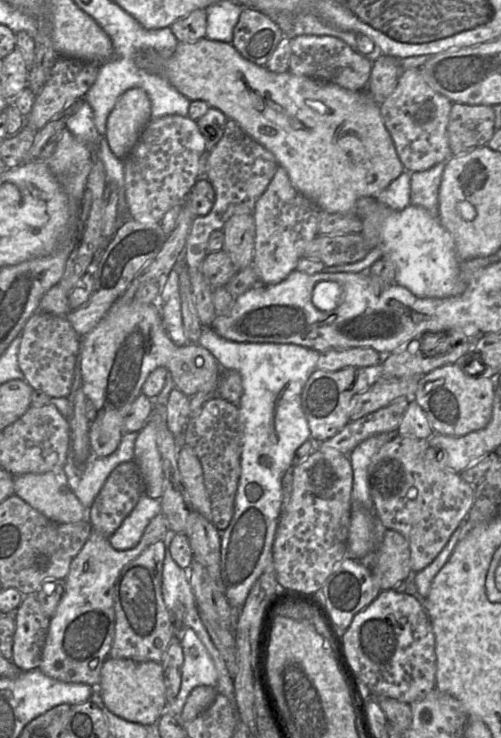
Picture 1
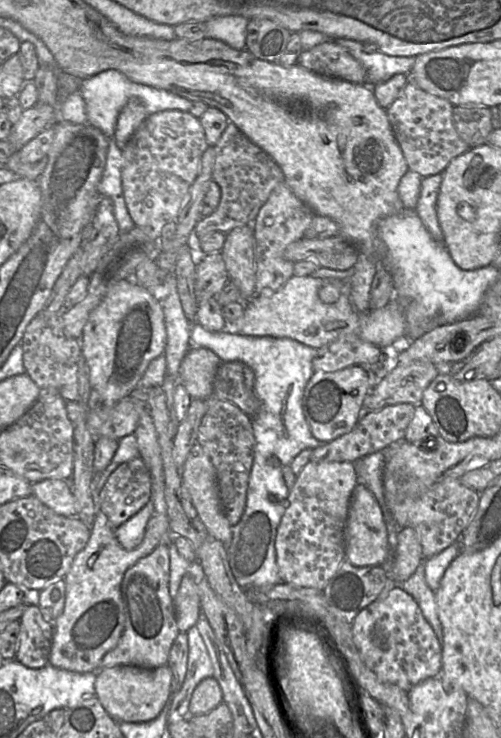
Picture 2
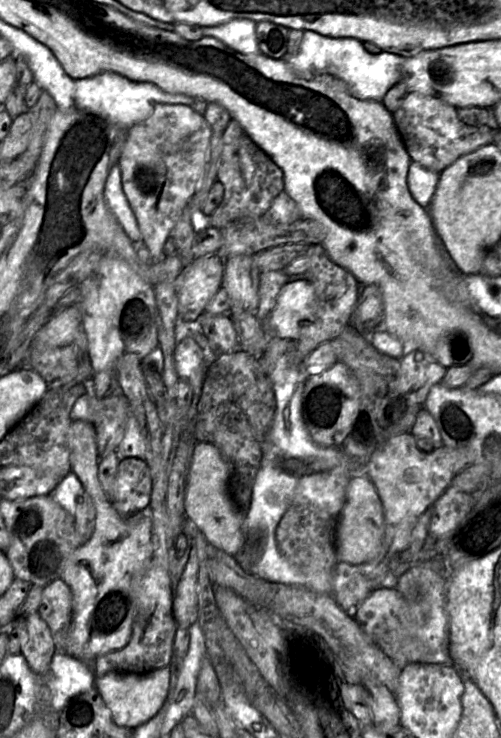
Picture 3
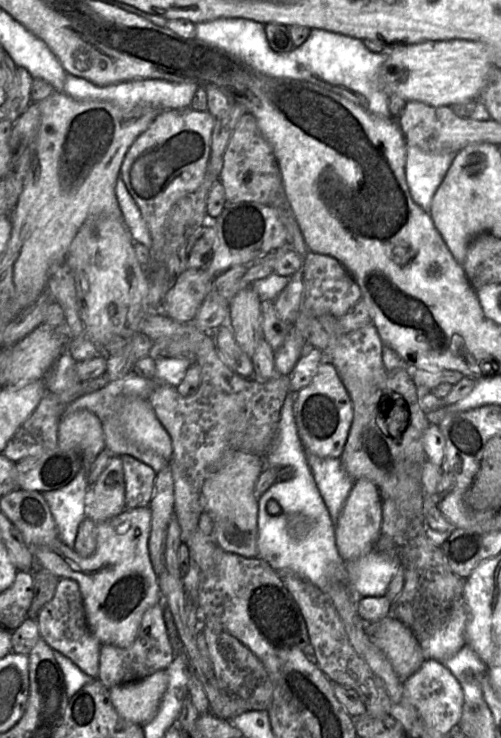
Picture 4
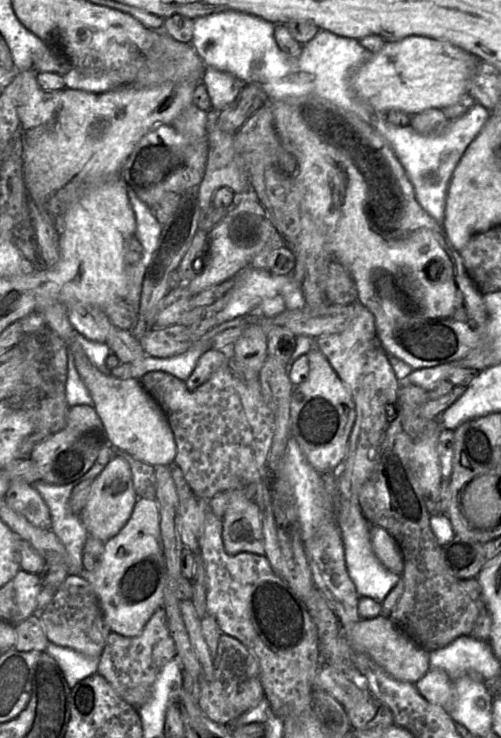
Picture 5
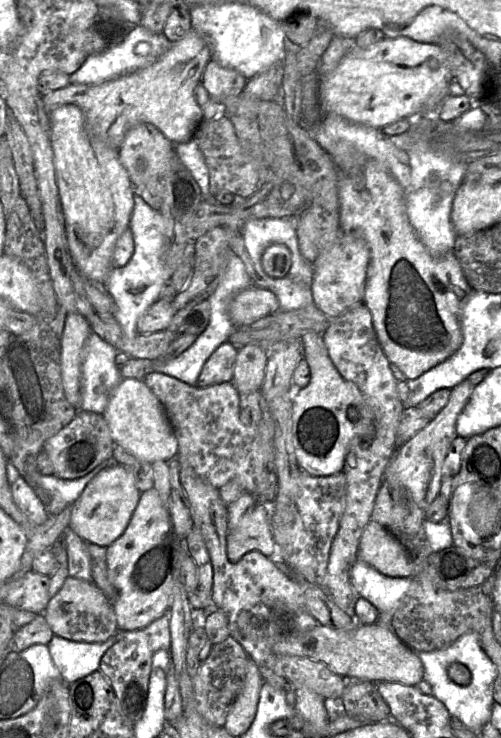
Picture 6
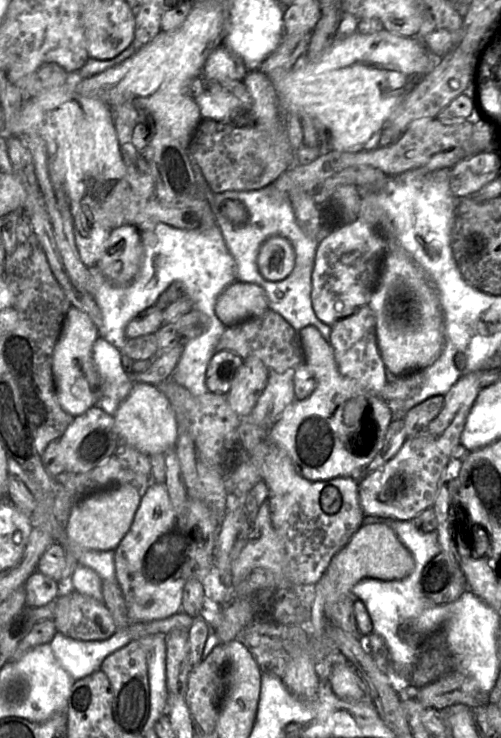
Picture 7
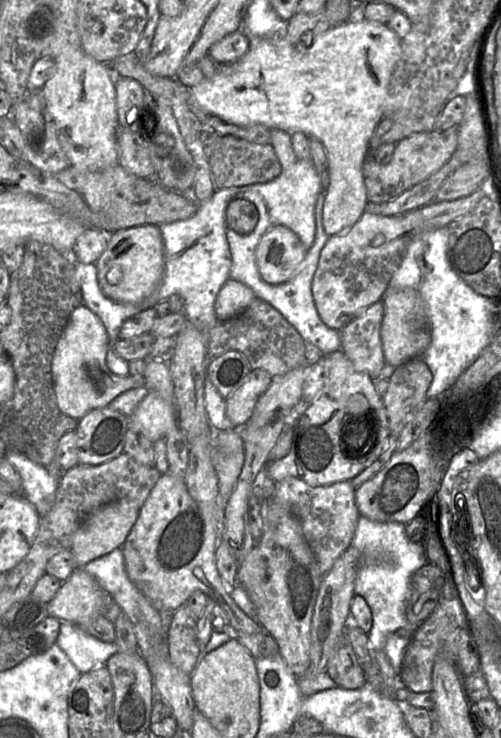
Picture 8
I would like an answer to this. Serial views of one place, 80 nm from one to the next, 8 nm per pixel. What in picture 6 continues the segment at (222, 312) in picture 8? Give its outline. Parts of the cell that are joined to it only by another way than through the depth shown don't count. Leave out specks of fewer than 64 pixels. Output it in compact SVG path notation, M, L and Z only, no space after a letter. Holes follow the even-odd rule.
M256 285L237 293L229 305L229 314L235 326L250 325L278 311L280 311L280 305L276 295Z

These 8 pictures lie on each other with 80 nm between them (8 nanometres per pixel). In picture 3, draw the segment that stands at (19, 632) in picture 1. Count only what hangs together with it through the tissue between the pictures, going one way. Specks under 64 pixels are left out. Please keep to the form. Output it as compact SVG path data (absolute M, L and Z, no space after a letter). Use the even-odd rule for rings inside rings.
M34 612L26 617L28 638L22 647L22 654L29 668L37 675L44 676L50 671L50 665L56 652L54 640L45 621Z

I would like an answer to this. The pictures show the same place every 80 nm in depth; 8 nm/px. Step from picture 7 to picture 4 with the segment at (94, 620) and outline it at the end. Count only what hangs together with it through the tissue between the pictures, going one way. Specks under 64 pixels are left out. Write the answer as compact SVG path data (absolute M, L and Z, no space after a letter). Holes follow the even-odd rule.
M60 578L53 598L40 610L37 622L41 638L53 650L71 659L87 675L97 678L102 644L89 629L83 598L75 580Z

